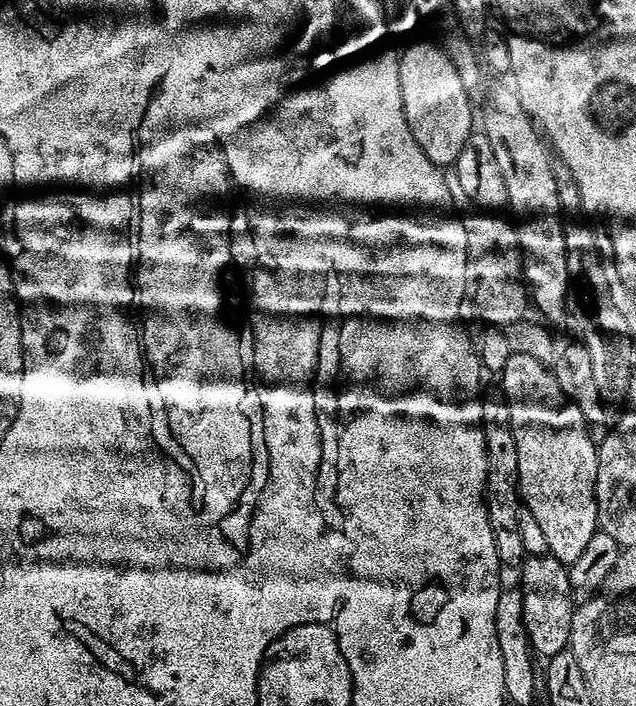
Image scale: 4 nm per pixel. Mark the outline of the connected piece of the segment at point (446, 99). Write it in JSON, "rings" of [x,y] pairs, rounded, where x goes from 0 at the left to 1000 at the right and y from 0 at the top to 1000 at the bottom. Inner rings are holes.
{"rings":[[[690,61],[648,62],[637,74],[627,75],[627,82],[626,116],[632,116],[632,150],[638,161],[638,173],[645,178],[645,190],[651,190],[651,201],[664,207],[664,218],[670,218],[676,229],[687,232],[693,241],[703,239],[715,234],[720,218],[726,218],[726,207],[733,207],[733,201],[744,190],[744,137],[733,133],[733,122],[726,122],[726,110],[720,110],[720,99],[714,99],[714,88],[708,88],[708,82]]]}

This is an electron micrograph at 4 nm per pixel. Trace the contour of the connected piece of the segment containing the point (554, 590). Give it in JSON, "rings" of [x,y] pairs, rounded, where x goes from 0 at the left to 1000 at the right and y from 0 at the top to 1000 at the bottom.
{"rings":[[[865,786],[830,788],[819,799],[814,814],[814,831],[822,841],[822,880],[827,881],[829,904],[838,922],[847,931],[852,928],[852,932],[888,922],[893,918],[896,885],[904,867],[892,800]]]}

